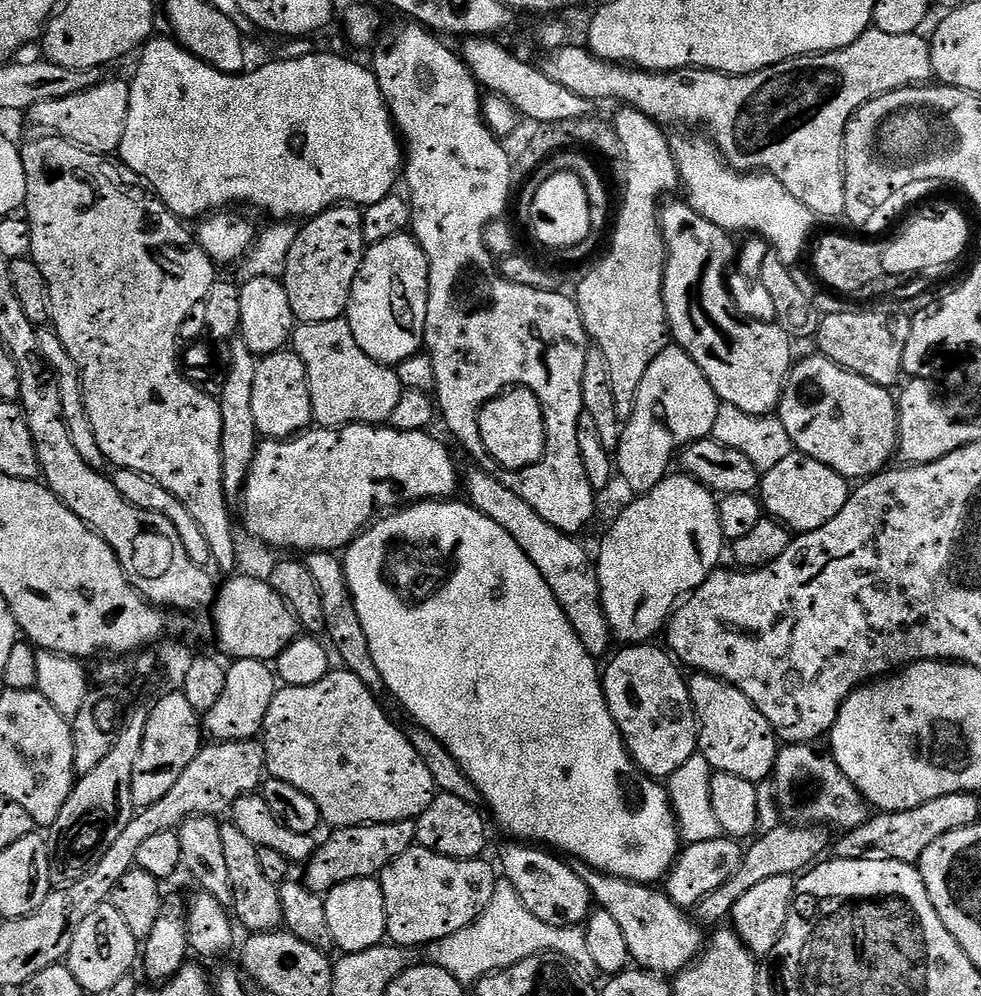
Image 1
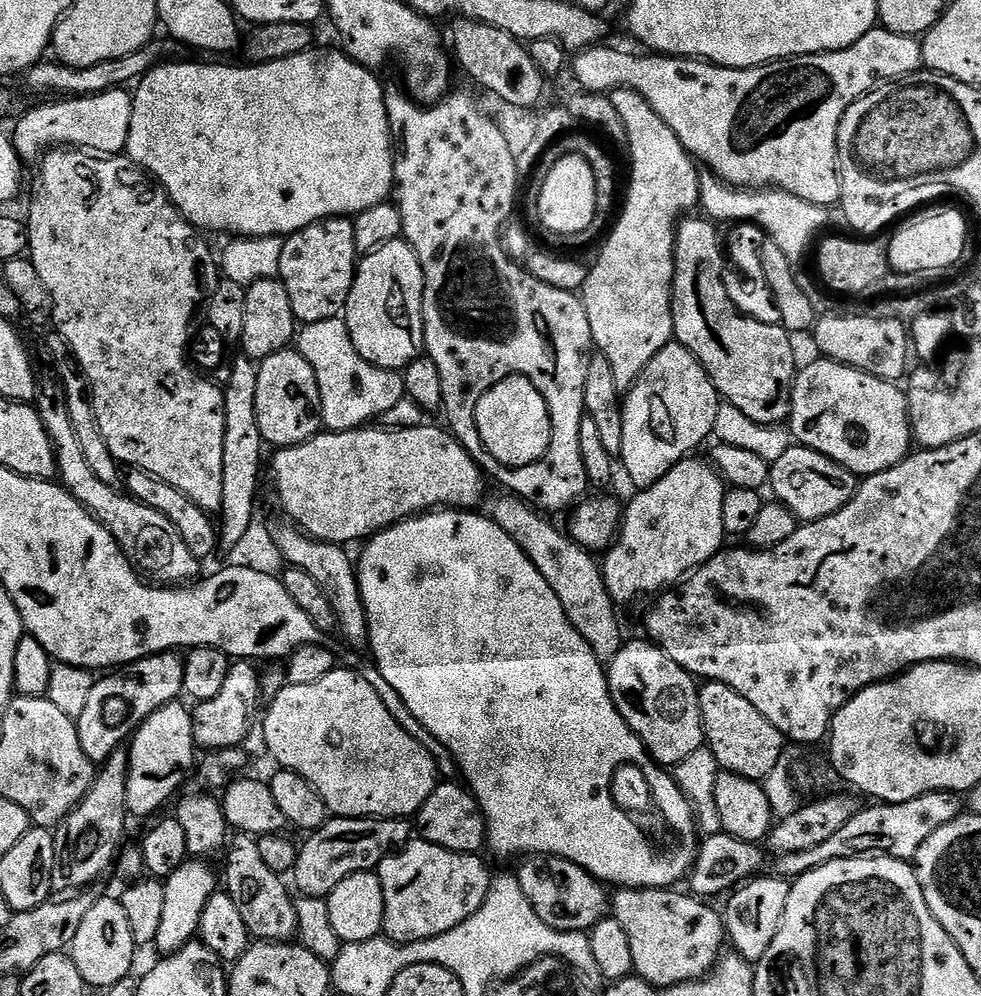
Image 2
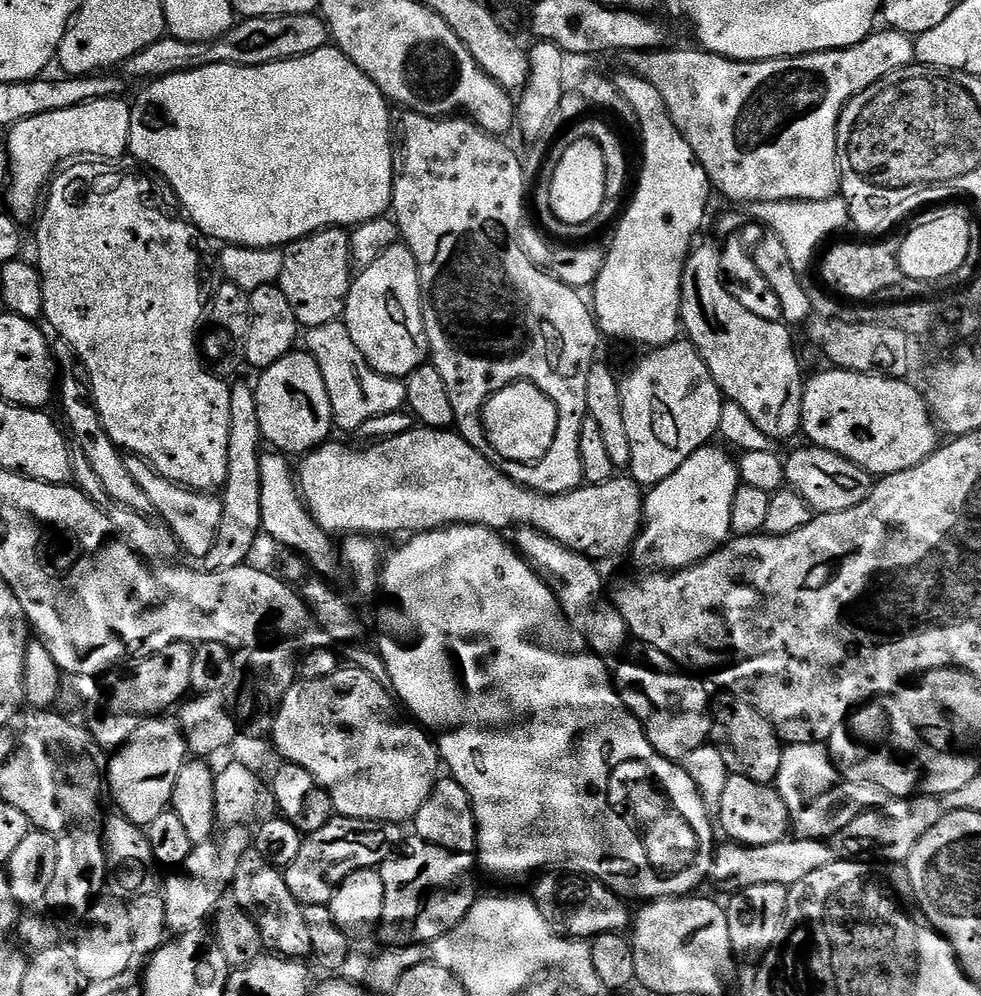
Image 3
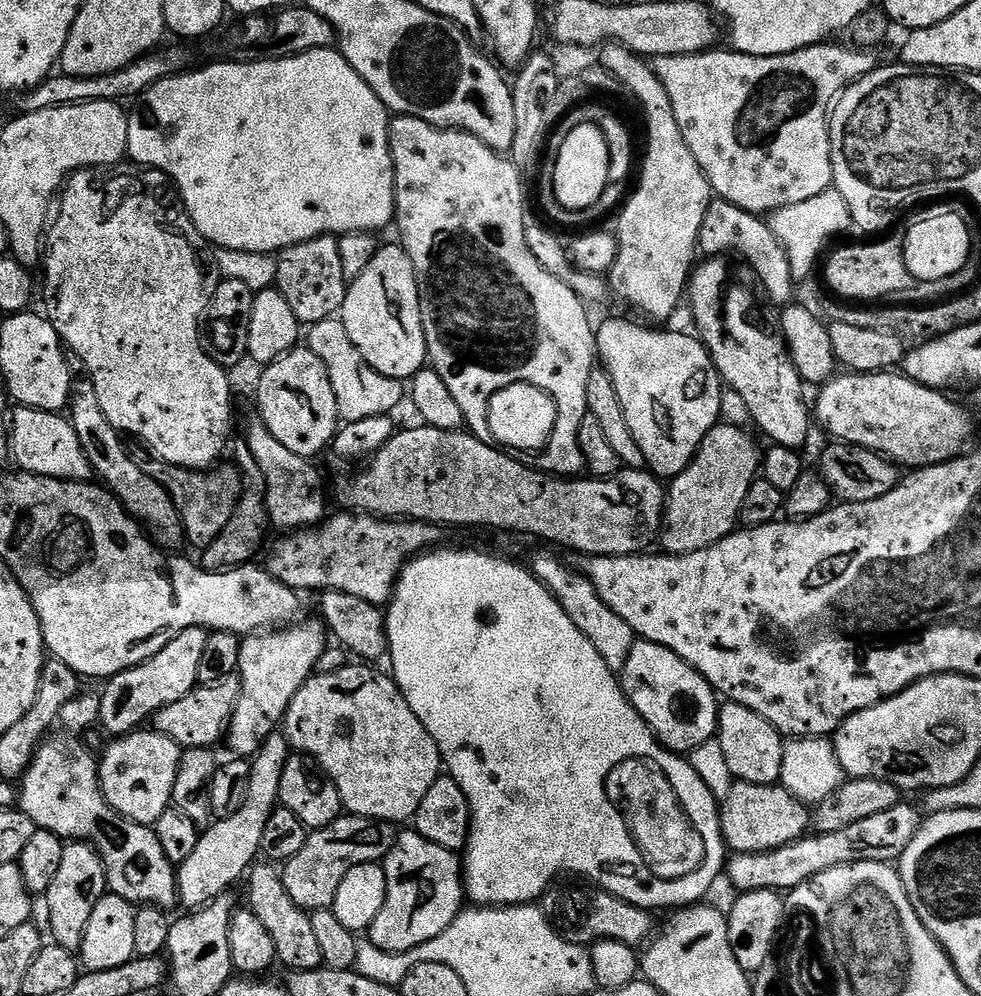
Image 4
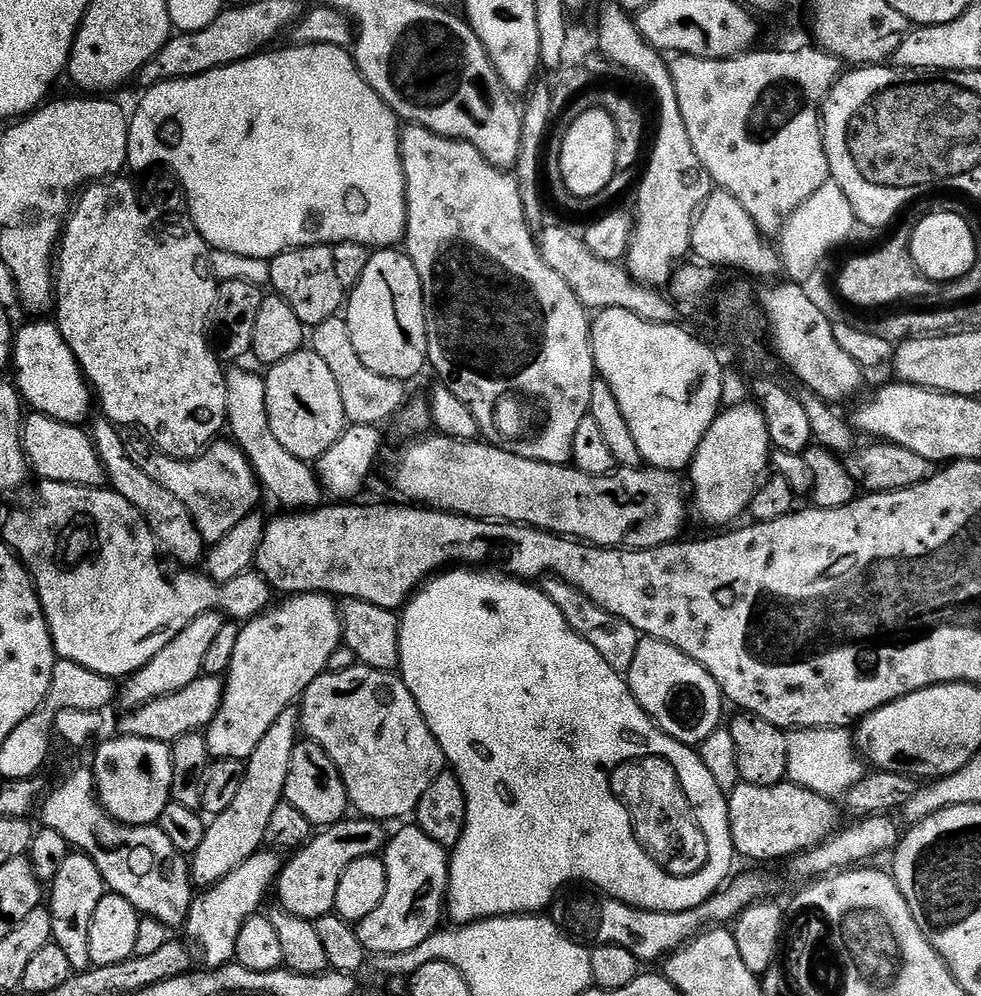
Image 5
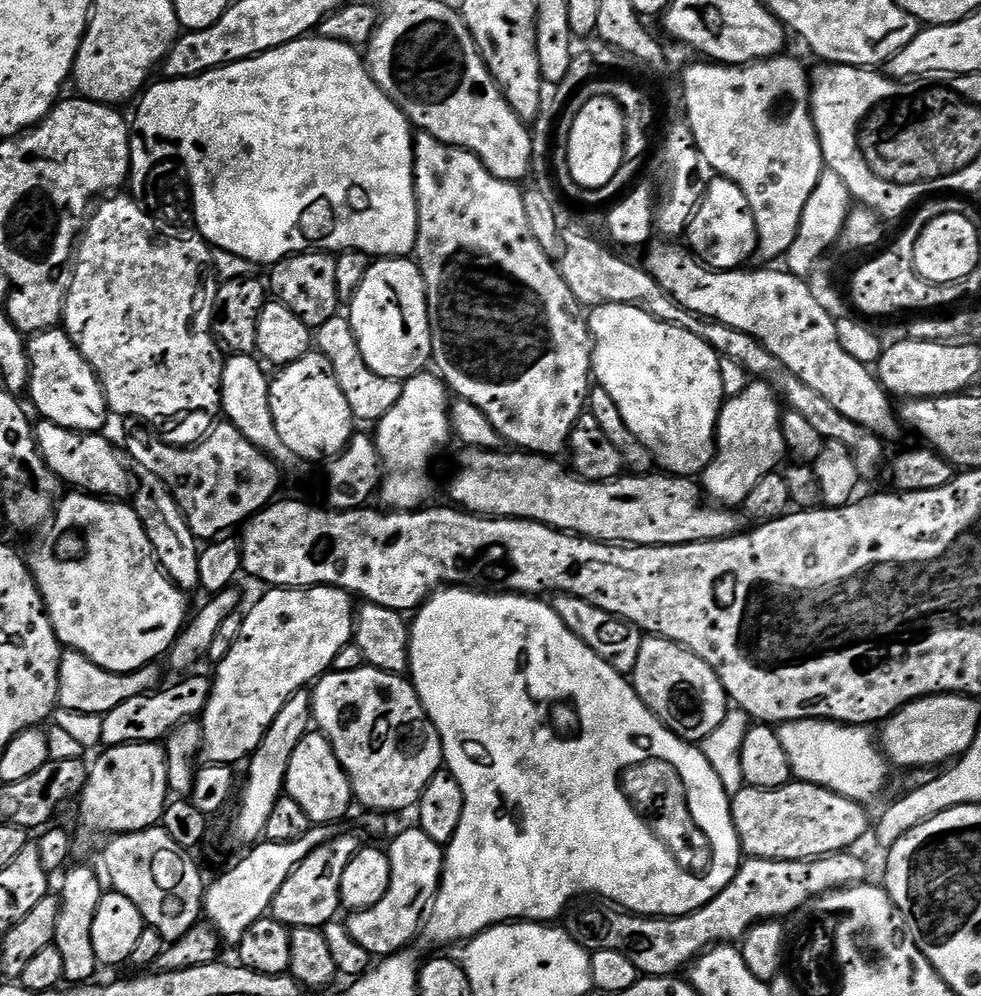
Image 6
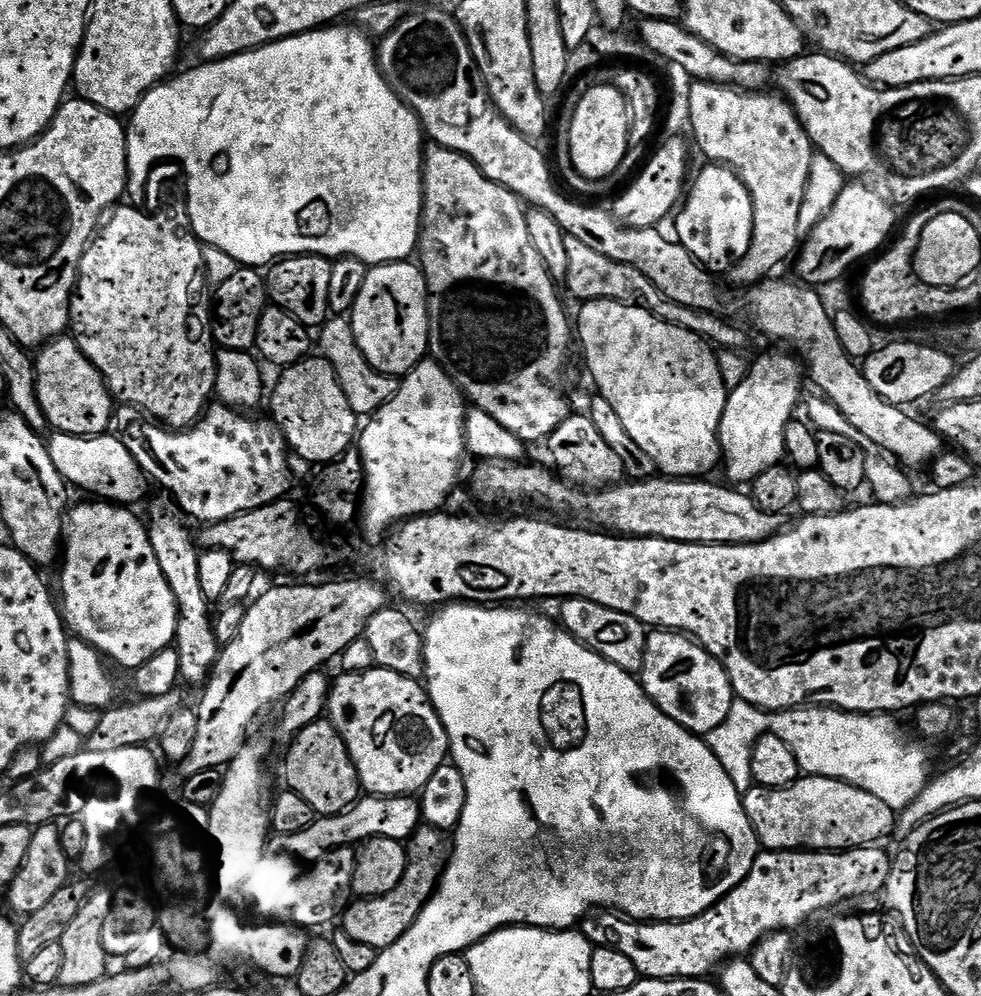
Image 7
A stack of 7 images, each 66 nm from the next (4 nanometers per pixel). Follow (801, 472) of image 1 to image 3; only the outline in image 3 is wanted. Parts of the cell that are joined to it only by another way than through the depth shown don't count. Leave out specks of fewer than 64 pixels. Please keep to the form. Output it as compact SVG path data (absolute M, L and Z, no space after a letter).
M815 446L803 447L786 456L784 479L787 487L798 493L810 505L813 513L850 510L850 506L858 506L858 502L870 495L874 487L872 473L850 462L842 454L834 454L834 450Z

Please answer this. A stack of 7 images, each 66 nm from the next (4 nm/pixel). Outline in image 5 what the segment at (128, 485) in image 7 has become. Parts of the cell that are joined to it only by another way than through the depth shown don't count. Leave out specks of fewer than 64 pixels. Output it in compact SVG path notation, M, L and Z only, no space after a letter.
M32 412L24 422L24 449L31 471L35 475L37 472L41 481L53 480L87 488L102 488L109 479L108 471L96 452L96 444L83 427Z

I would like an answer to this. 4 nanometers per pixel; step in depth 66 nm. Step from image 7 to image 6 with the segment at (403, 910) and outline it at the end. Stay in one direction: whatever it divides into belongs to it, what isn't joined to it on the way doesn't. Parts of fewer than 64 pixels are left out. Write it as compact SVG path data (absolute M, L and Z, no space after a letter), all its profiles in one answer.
M419 826L398 833L387 853L392 863L390 890L386 890L378 906L370 906L370 910L365 912L351 913L346 920L354 942L358 942L358 946L365 948L374 958L391 956L407 949L411 945L408 943L416 935L421 935L426 913L431 909L440 889L440 879L444 877L445 849Z

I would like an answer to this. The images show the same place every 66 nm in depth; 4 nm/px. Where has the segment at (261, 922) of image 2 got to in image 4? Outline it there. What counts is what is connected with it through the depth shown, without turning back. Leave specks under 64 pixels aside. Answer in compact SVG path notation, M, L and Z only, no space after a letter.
M257 862L252 865L246 876L246 907L254 914L254 918L258 918L258 922L262 922L262 926L266 926L267 933L274 940L277 961L281 965L284 963L285 969L305 972L321 967L324 959L318 946L318 937L314 934L311 915L305 909L299 908L290 898L290 894L286 894L281 873L277 869L275 872L272 868L275 867L268 862Z

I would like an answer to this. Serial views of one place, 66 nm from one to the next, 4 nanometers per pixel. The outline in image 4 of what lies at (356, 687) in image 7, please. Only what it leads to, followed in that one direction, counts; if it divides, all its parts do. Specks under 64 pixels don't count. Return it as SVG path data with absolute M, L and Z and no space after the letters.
M372 666L352 667L312 675L284 711L282 735L288 739L289 749L313 761L335 786L345 813L371 820L411 821L426 798L426 790L442 775L440 751L391 675L383 676Z

